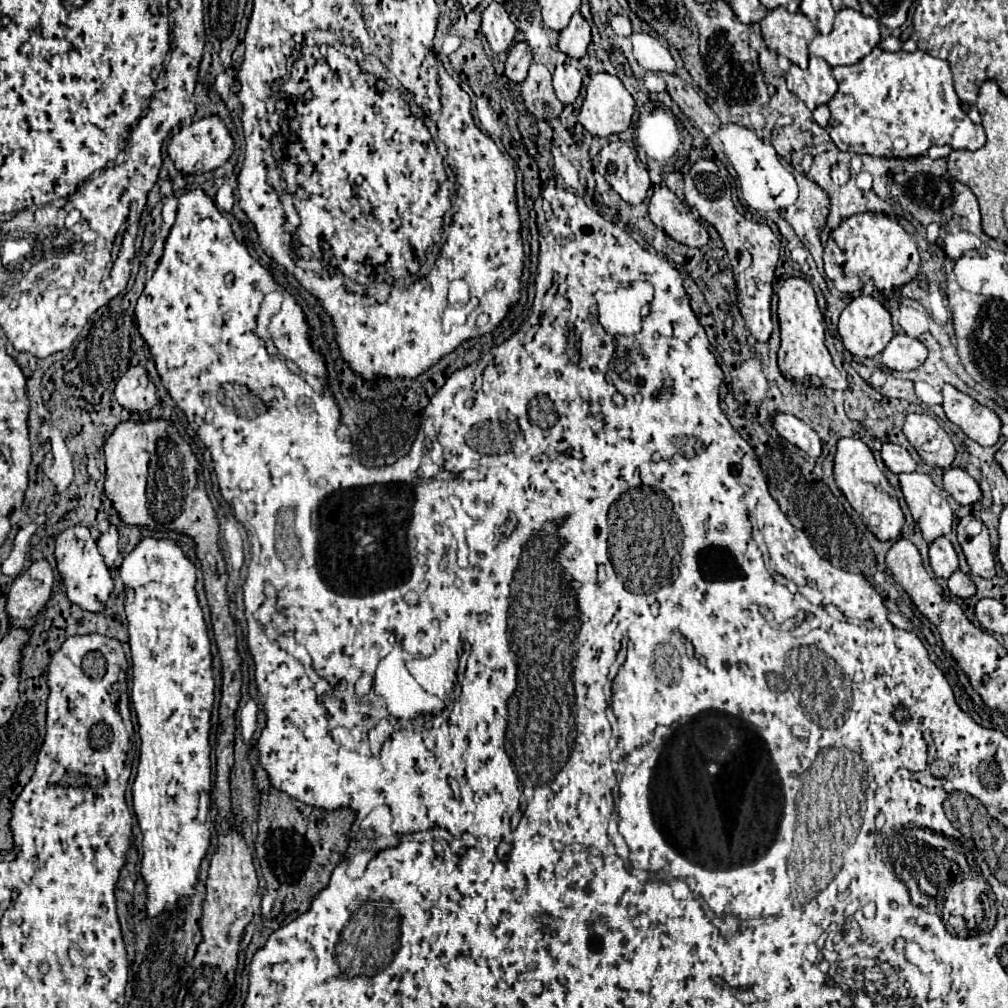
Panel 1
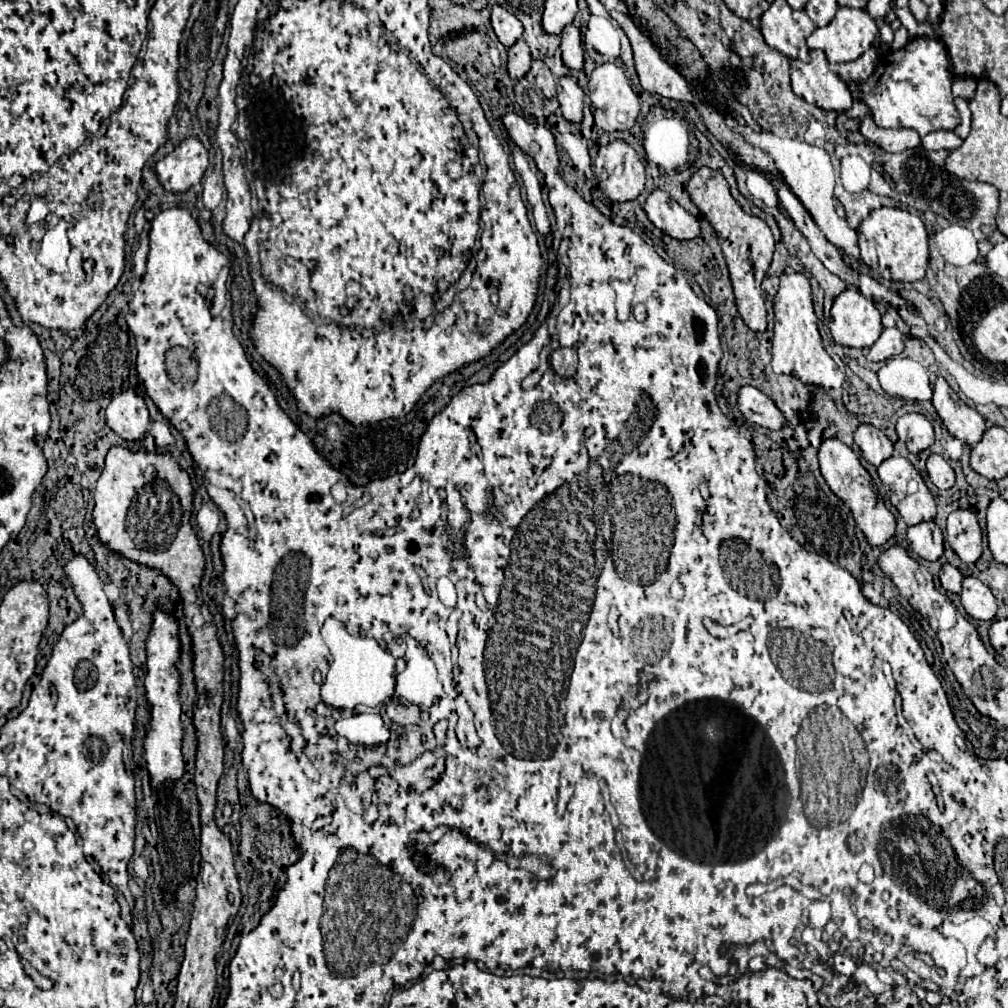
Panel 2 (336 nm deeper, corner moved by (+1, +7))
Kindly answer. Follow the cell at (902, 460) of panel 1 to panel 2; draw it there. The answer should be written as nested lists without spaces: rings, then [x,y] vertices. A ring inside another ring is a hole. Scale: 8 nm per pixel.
[[[859,426],[855,430],[855,444],[861,448],[861,454],[873,466],[879,466],[893,454],[893,442],[881,428],[875,426]]]

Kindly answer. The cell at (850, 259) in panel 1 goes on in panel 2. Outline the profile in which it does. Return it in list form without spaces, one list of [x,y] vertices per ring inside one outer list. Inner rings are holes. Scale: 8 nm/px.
[[[899,208],[873,210],[857,228],[859,236],[859,258],[875,274],[891,282],[917,282],[925,276],[929,262],[929,234],[923,220],[917,214]]]

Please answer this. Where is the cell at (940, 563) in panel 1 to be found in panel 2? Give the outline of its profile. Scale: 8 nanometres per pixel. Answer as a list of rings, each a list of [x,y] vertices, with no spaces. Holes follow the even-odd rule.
[[[921,522],[907,530],[911,548],[923,560],[939,560],[943,556],[943,532],[935,522]]]

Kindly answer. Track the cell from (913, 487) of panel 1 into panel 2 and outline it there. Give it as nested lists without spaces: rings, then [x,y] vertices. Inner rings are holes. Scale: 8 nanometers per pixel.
[[[903,456],[887,458],[879,468],[879,478],[889,484],[889,500],[899,510],[907,526],[933,520],[937,514],[935,498],[925,486],[919,470]]]

